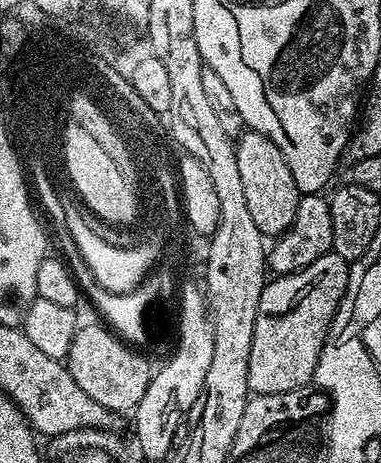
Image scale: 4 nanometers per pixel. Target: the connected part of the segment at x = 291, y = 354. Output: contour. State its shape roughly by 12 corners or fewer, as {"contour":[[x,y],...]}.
{"contour":[[338,253],[267,280],[251,394],[313,382],[351,288]]}

